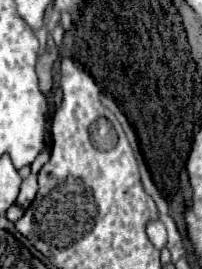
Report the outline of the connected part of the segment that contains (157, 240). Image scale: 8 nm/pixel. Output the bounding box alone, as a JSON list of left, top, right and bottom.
[146,220,166,250]

